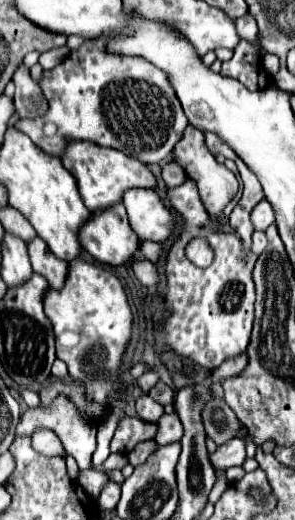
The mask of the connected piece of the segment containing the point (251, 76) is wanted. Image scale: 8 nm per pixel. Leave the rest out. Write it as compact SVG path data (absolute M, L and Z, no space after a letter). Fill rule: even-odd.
M241 40L229 62L223 62L221 76L235 78L247 88L267 88L271 86L271 76L263 68L263 52L259 46Z

